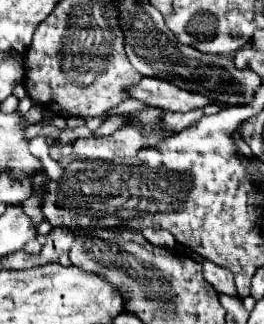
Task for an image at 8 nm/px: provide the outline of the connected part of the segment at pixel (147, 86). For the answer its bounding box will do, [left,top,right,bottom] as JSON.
[131,77,211,113]

